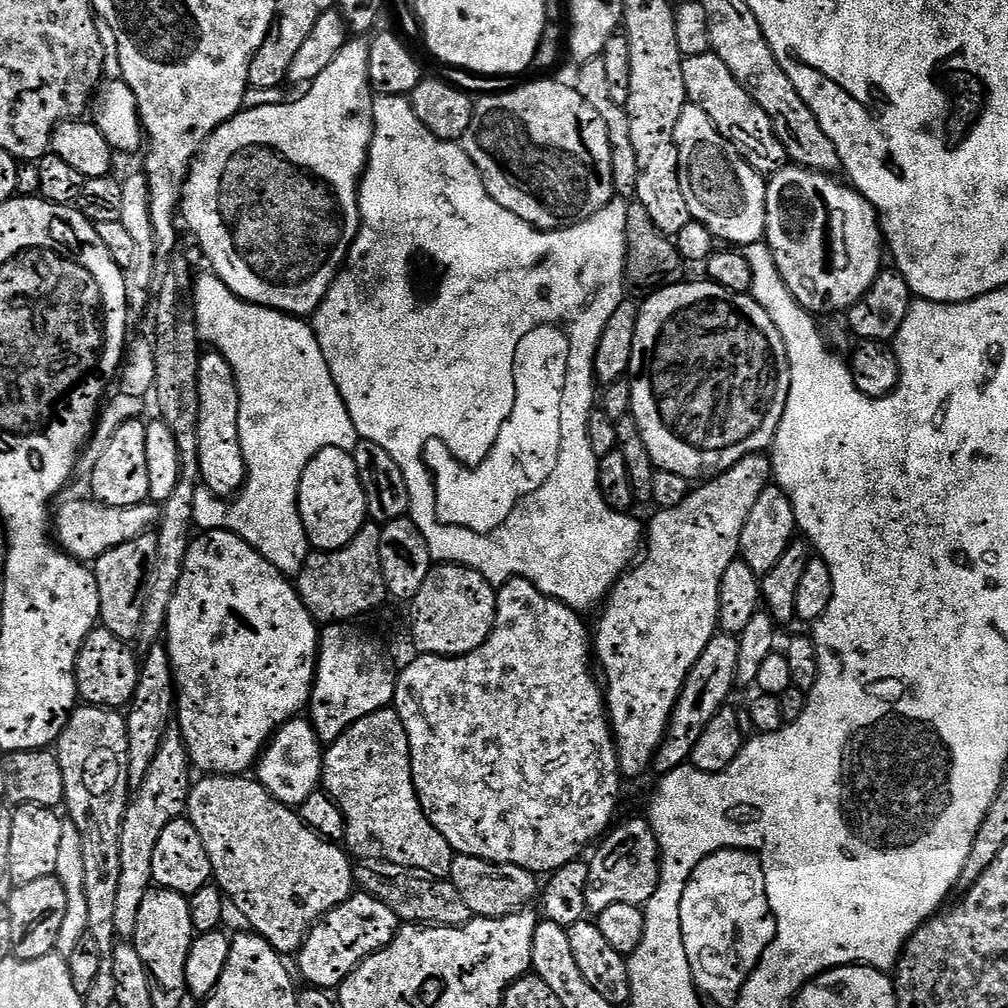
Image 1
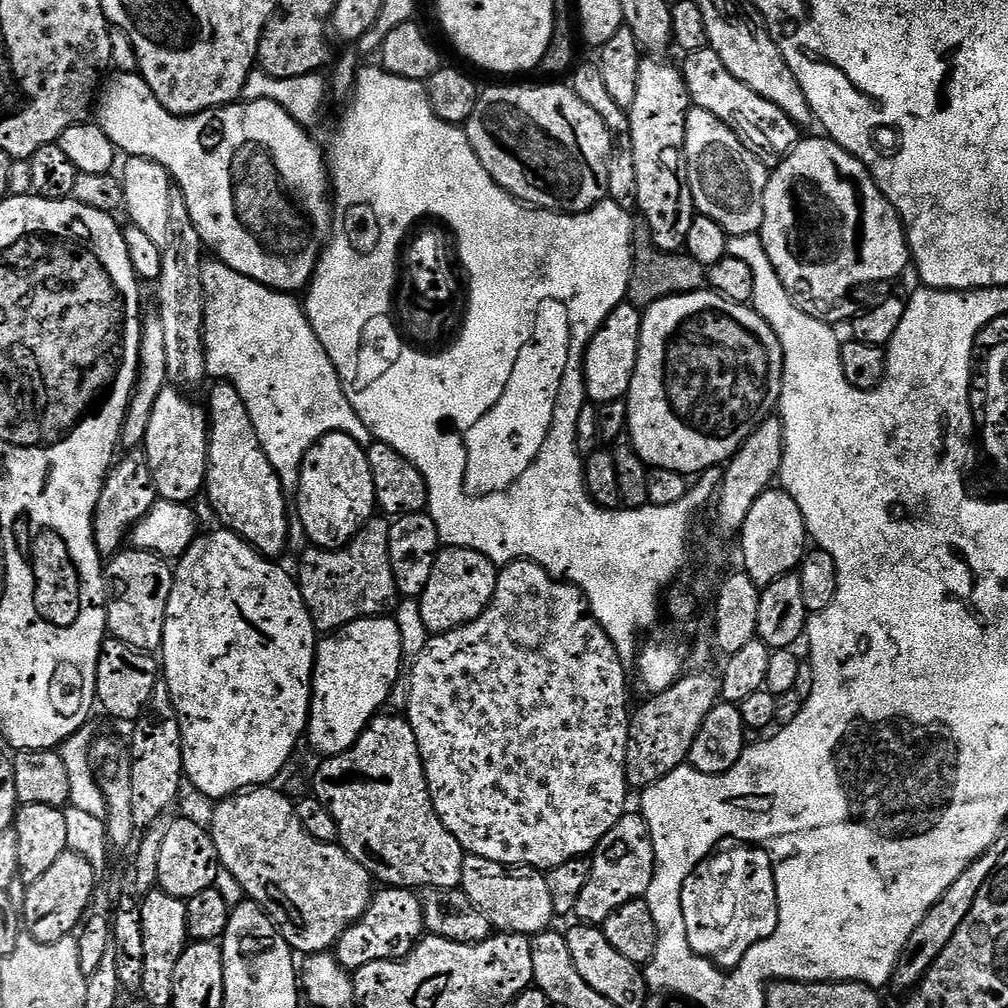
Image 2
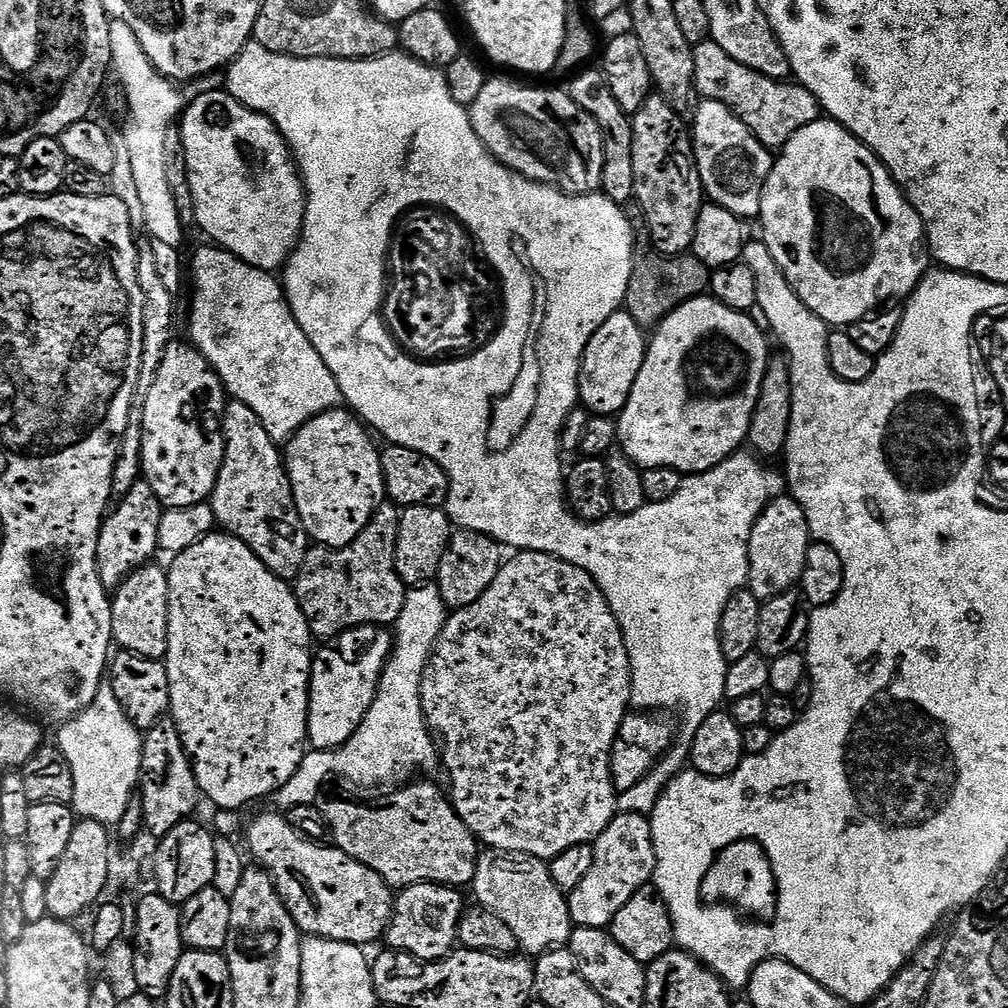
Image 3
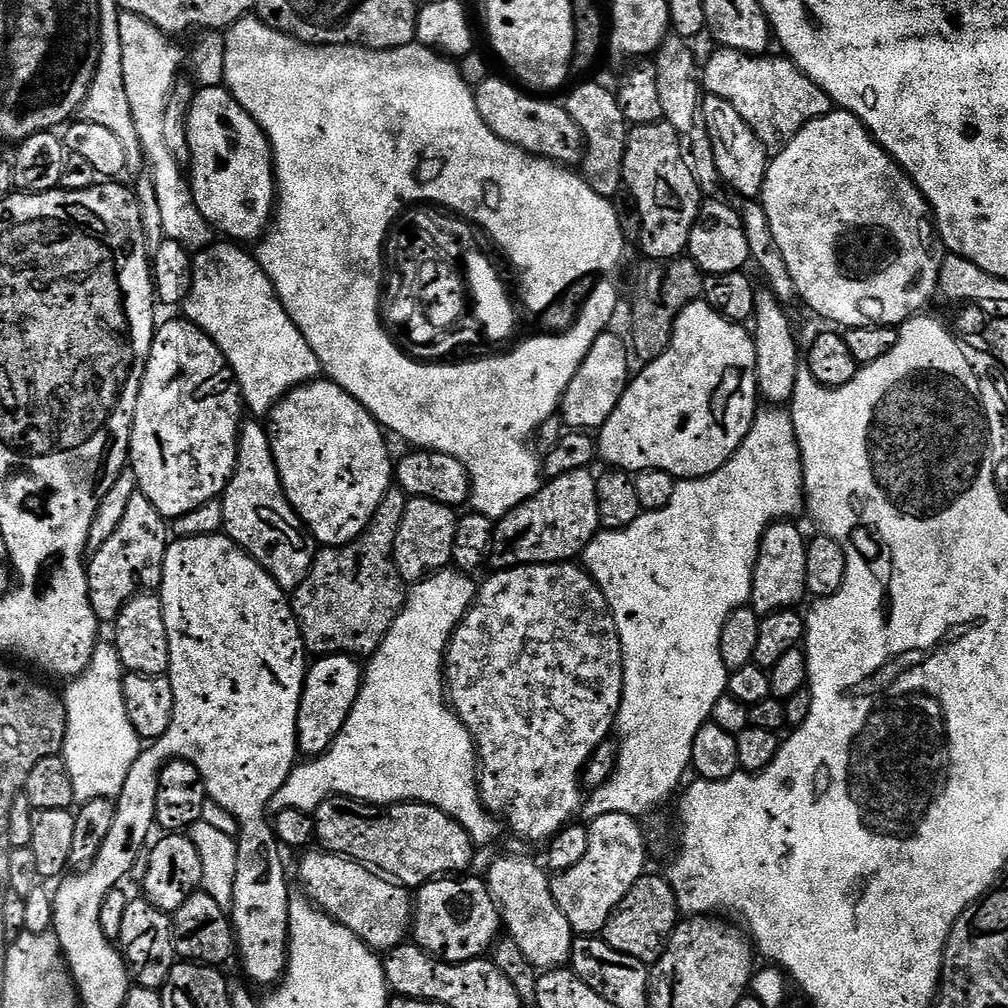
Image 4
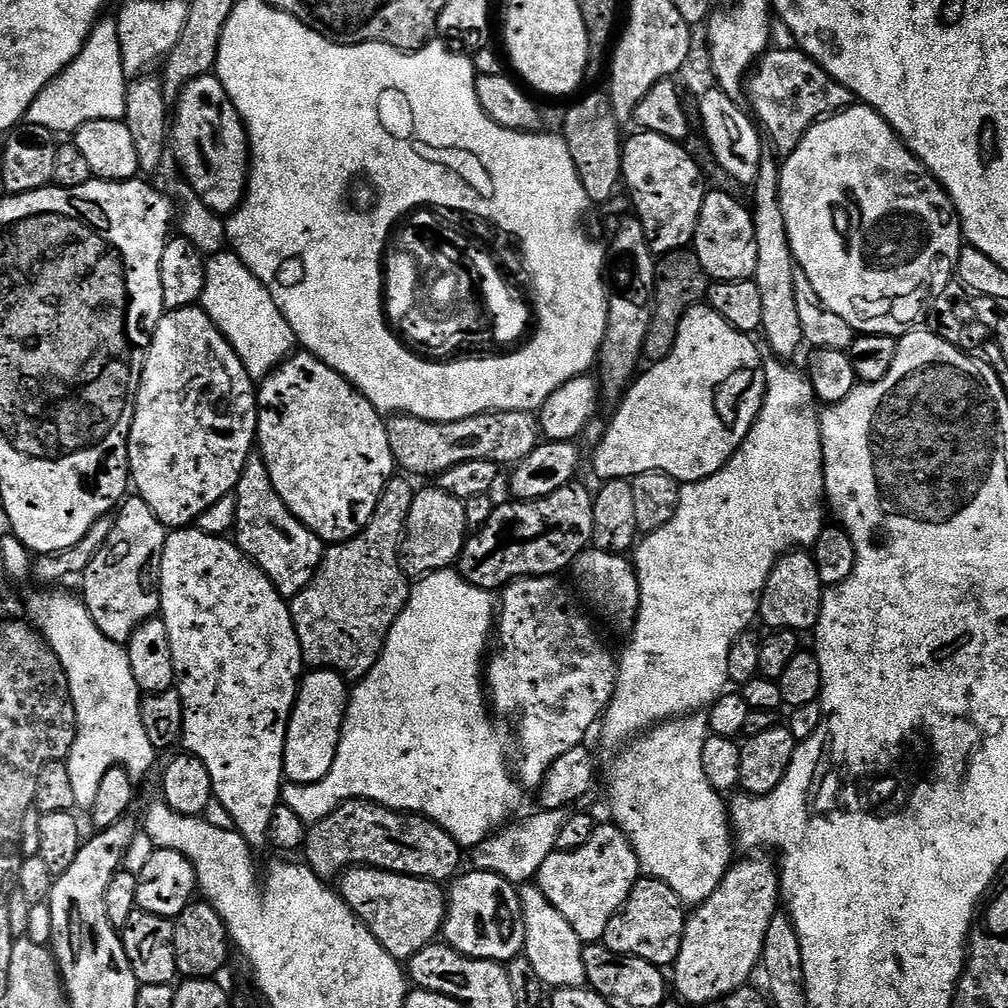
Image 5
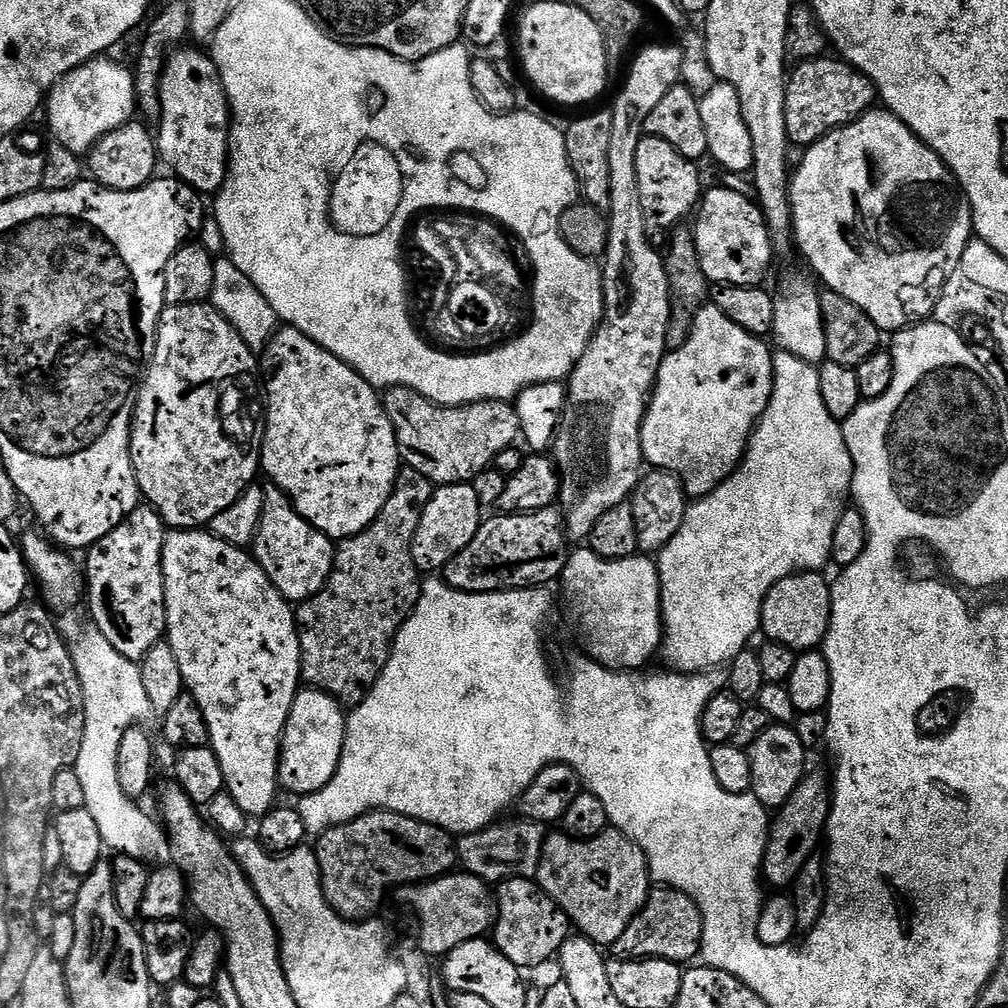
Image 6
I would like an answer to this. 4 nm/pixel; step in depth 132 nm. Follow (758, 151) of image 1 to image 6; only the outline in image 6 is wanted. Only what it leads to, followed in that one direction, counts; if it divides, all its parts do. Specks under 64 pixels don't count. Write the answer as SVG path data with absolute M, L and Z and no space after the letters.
M835 58L802 60L786 76L786 134L789 145L816 144L826 134L853 124L877 103L878 93L866 78L847 60Z

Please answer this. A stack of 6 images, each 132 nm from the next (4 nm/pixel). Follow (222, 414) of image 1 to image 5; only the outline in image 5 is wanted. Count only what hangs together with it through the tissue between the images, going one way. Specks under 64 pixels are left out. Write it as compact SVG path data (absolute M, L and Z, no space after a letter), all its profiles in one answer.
M249 459L236 483L234 493L238 502L234 543L245 556L264 571L281 596L291 598L299 594L316 576L324 560L325 541L314 535L307 526L282 502L264 461Z

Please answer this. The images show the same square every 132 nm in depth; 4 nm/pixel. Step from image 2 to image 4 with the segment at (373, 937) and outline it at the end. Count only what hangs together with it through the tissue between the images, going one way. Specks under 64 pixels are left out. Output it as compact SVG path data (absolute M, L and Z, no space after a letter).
M472 875L430 880L419 885L414 896L411 930L414 943L445 964L465 964L467 960L481 959L495 945L502 932L502 913L488 893L487 883L481 877L479 880Z

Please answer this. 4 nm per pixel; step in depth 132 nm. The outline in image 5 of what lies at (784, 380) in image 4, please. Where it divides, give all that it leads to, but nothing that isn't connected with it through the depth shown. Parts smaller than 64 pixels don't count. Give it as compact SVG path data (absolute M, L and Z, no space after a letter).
M765 155L761 159L758 178L751 192L750 211L758 242L758 266L754 279L762 298L762 337L764 336L768 343L767 351L771 355L788 362L799 348L805 347L805 342L802 321L798 318L798 306L794 299L794 274L798 265L792 259L792 247L786 234L786 220L782 218L780 164L775 155Z

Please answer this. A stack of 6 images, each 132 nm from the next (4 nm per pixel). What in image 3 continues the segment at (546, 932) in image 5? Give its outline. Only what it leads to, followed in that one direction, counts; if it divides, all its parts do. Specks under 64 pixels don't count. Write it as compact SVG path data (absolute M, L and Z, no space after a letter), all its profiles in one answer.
M481 851L476 857L476 873L470 891L476 895L475 903L479 907L498 914L498 918L514 930L514 938L521 949L543 954L565 947L572 937L574 925L567 895L554 886L554 878L543 860L517 852Z

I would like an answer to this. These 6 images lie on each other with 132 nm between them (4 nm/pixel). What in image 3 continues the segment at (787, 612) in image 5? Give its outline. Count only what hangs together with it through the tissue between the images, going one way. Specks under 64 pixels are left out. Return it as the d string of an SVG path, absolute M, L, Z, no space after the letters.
M785 494L772 500L766 510L754 522L754 530L748 543L748 582L747 591L756 595L761 602L774 598L783 592L791 592L806 570L806 550L810 543L810 533L806 514L795 496Z

